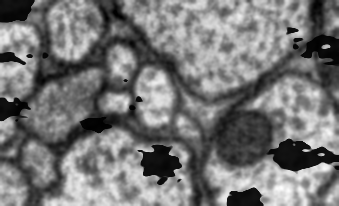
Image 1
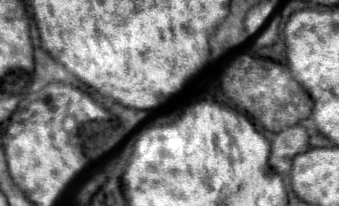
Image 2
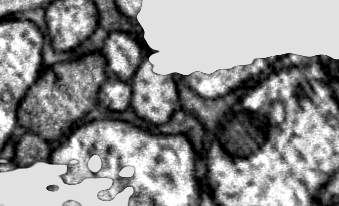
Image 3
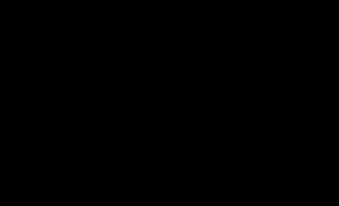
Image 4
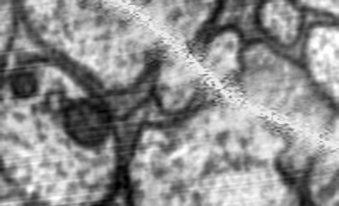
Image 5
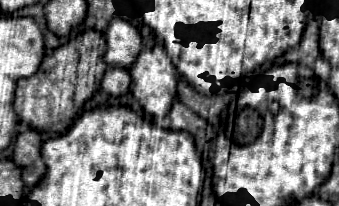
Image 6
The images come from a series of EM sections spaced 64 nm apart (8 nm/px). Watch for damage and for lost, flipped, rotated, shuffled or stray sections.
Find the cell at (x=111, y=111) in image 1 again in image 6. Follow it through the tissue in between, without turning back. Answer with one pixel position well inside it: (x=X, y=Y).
(x=117, y=81)

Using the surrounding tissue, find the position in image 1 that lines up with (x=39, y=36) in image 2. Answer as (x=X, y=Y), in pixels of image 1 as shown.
(x=308, y=28)

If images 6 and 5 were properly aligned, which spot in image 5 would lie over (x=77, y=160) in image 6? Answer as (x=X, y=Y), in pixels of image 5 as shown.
(x=253, y=154)

